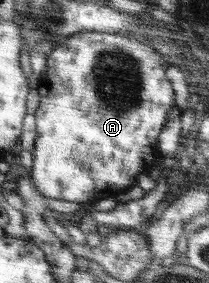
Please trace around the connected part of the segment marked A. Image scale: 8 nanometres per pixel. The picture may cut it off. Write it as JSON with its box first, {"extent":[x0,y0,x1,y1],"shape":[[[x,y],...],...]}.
{"extent":[29,31,176,202],"shape":[[[99,31],[80,32],[70,36],[46,55],[47,71],[38,78],[38,87],[36,88],[41,98],[41,104],[34,114],[37,125],[37,139],[35,139],[32,151],[33,166],[29,176],[37,191],[41,192],[46,198],[57,198],[59,201],[95,202],[101,201],[101,199],[111,199],[111,197],[117,197],[120,193],[125,193],[127,189],[137,185],[139,175],[148,175],[162,157],[159,145],[157,145],[157,137],[163,131],[163,126],[167,123],[171,109],[176,107],[175,92],[173,92],[171,81],[167,79],[167,74],[165,74],[165,69],[170,65],[171,63],[167,62],[159,52],[148,45],[130,39],[123,34]]]}

